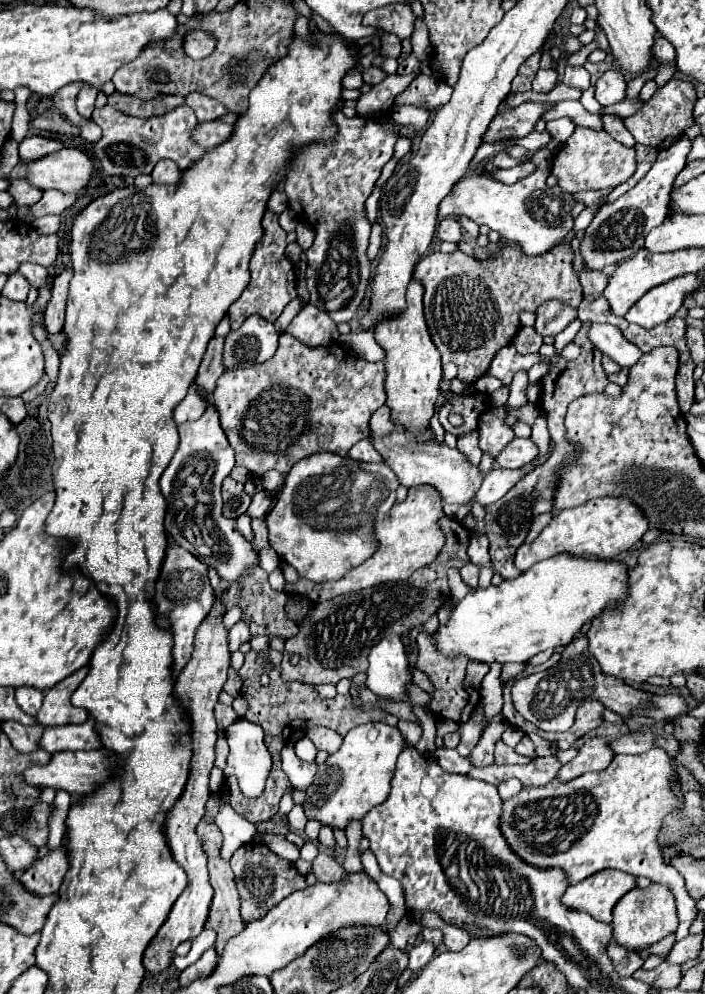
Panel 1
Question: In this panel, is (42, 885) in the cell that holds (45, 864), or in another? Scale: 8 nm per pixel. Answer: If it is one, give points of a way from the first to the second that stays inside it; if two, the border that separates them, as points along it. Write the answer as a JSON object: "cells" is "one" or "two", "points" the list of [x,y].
{"cells":"one","points":[[38,875]]}

